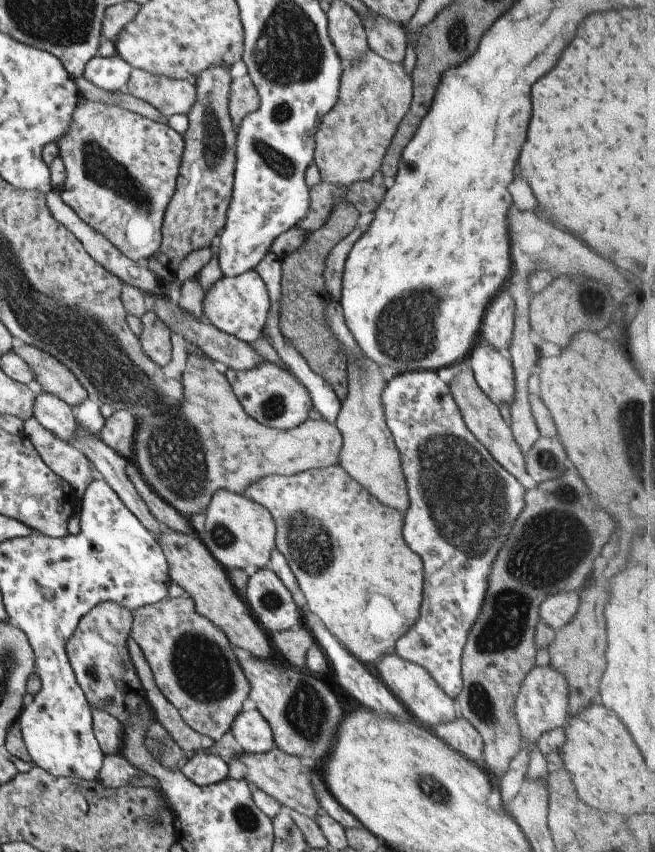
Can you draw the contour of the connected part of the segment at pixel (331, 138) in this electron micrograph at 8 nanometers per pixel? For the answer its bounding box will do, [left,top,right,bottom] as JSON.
[312,49,412,187]

